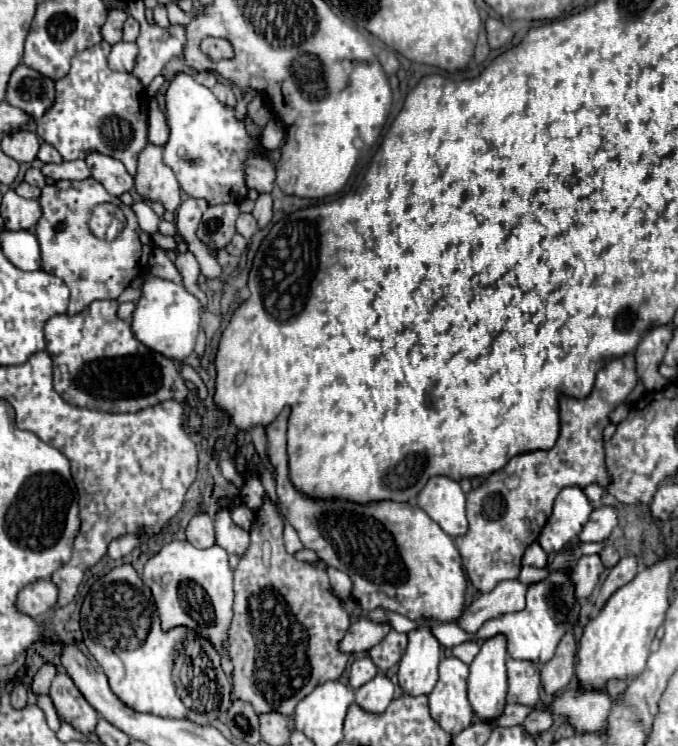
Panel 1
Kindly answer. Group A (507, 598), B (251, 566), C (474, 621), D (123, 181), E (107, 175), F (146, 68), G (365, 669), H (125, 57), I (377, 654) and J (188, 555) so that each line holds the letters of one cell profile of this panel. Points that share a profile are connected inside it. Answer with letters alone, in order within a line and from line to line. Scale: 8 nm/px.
A C
B
D E
F
G
H
I
J

